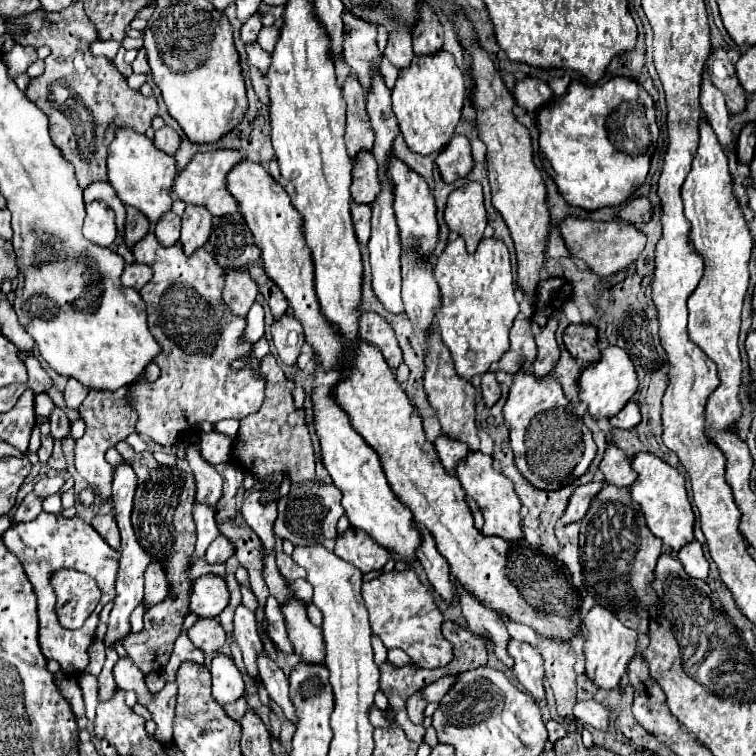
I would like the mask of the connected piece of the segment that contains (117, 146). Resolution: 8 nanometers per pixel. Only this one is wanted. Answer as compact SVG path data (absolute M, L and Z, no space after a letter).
M130 128L116 132L108 148L108 182L114 186L122 204L138 208L152 224L156 224L172 206L172 186L178 168L174 156L160 152L152 140Z

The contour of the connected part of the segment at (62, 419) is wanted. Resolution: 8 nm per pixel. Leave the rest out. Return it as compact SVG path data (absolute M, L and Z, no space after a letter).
M54 408L52 414L50 414L50 434L56 438L56 440L62 440L66 434L68 434L68 418L64 414L64 410L60 408Z

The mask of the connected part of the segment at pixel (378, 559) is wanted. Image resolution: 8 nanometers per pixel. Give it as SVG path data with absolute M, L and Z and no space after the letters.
M348 528L342 536L336 538L334 554L354 564L362 574L370 570L382 570L382 566L390 558L390 552L386 548L382 548L366 532L360 532L356 528Z

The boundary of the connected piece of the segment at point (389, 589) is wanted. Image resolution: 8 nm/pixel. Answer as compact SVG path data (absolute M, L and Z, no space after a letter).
M392 570L362 584L362 598L370 614L370 628L380 636L384 646L404 650L420 668L440 668L452 660L452 646L442 638L440 626L444 622L434 604L430 590L418 580L412 570Z

